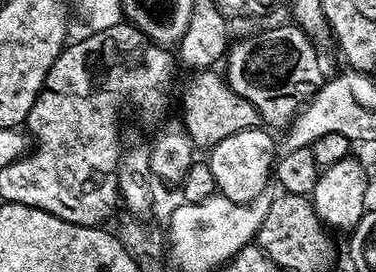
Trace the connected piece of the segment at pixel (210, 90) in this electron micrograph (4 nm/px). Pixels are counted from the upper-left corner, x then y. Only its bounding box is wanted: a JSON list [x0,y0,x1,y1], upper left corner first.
[181,71,262,147]

